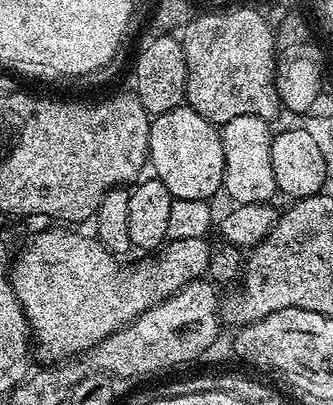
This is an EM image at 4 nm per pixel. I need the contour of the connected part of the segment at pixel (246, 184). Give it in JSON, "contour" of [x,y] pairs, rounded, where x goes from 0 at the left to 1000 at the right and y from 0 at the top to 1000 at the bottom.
{"contour":[[[721,281],[721,291],[697,291],[697,301],[664,309],[667,358],[673,360],[673,440],[667,459],[676,481],[703,491],[706,506],[718,504],[808,504],[838,481],[829,459],[829,437],[817,422],[817,333],[814,299],[760,286],[757,281]]]}

